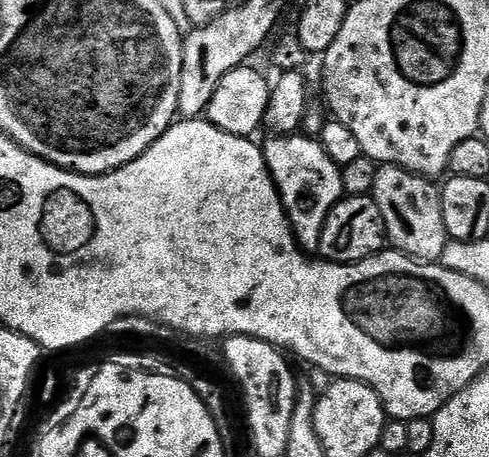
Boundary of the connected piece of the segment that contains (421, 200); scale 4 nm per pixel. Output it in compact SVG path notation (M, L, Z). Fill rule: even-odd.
M381 165L377 168L371 194L383 212L388 242L396 250L422 261L440 260L447 236L443 225L441 197L438 188L430 180L402 167Z

